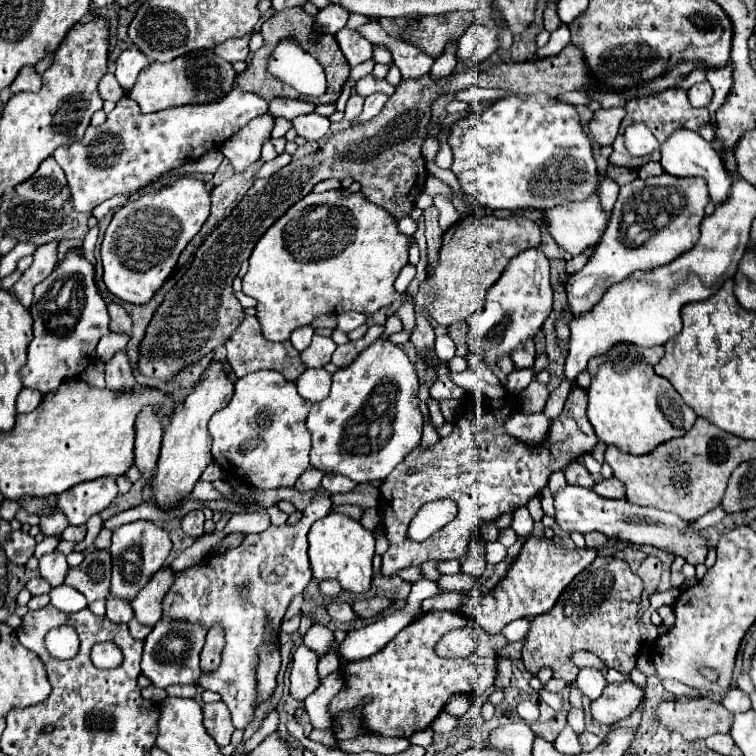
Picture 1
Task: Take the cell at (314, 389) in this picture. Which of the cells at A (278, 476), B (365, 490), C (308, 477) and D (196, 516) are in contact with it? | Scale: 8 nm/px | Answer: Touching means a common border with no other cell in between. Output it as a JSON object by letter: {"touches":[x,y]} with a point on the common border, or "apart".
{"A":{"touches":[300,395]},"B":"apart","C":"apart","D":"apart"}

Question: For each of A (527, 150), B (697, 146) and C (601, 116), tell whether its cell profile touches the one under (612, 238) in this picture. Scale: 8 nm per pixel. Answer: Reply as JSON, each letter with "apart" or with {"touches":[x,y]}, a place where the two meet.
{"A":"apart","B":{"touches":[692,177]},"C":"apart"}

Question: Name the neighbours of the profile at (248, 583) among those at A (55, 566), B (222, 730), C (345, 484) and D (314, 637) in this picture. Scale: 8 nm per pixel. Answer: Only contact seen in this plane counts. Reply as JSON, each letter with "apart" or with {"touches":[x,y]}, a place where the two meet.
{"A":"apart","B":{"touches":[230,712]},"C":{"touches":[324,489]},"D":"apart"}

